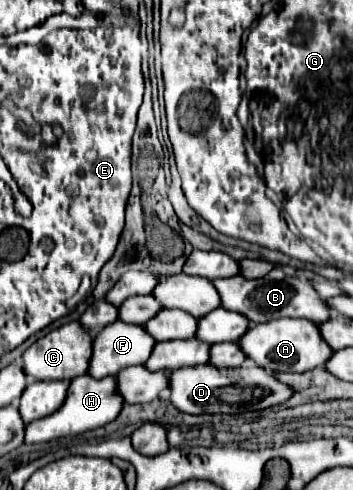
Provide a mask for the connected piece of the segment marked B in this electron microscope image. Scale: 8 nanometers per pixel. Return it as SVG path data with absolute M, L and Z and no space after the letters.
M275 268L269 276L259 280L247 280L243 276L235 278L219 278L213 282L215 288L221 294L221 304L227 310L241 312L249 318L251 326L277 320L277 318L311 318L311 322L325 322L331 314L331 308L327 302L317 294L313 284L309 280L301 280L297 276L287 276L281 272L281 268Z

